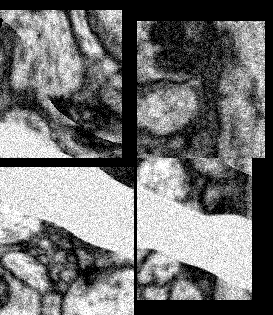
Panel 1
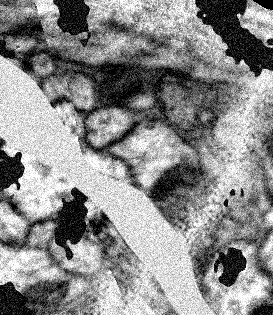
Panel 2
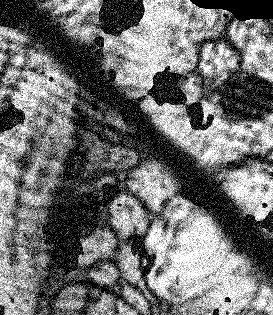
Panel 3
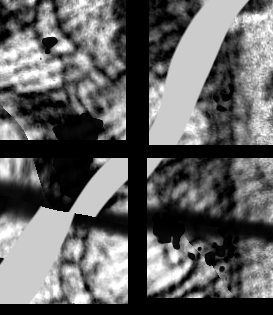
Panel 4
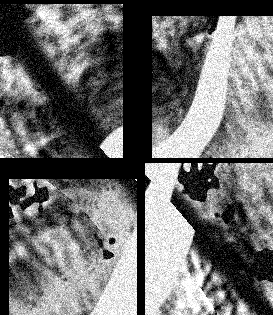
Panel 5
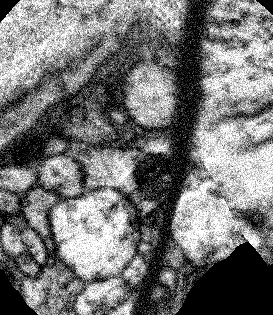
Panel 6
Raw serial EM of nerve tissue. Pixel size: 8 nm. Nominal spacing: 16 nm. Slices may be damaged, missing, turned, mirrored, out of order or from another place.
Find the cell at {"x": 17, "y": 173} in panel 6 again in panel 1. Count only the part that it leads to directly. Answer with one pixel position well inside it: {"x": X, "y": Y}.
{"x": 187, "y": 295}

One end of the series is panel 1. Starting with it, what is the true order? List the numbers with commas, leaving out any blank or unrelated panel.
1, 6, 2, 4, 5, 3

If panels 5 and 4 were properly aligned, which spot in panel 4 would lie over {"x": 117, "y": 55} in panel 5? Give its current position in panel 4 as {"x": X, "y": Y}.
{"x": 155, "y": 16}

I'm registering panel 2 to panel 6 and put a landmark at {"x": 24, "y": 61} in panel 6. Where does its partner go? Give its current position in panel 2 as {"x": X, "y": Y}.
{"x": 182, "y": 28}

